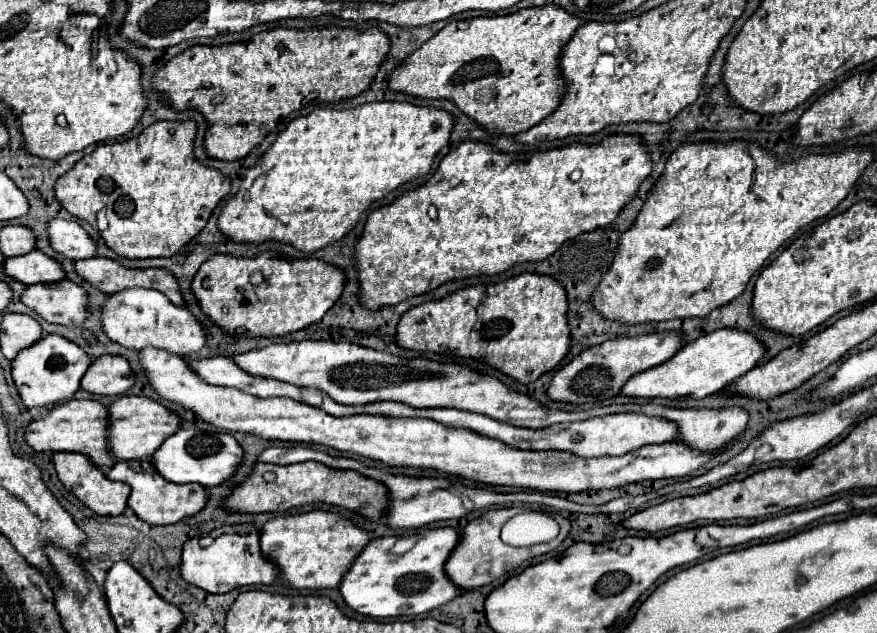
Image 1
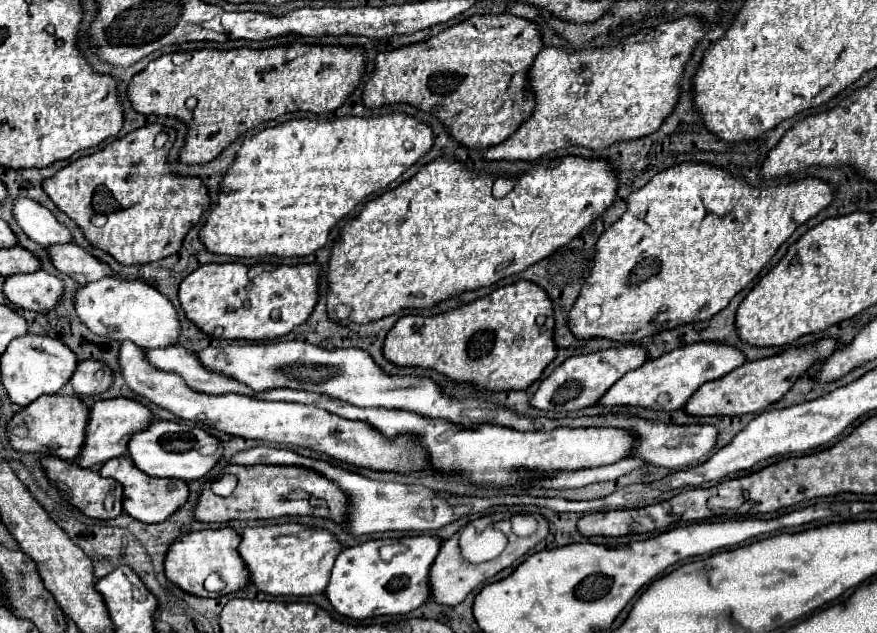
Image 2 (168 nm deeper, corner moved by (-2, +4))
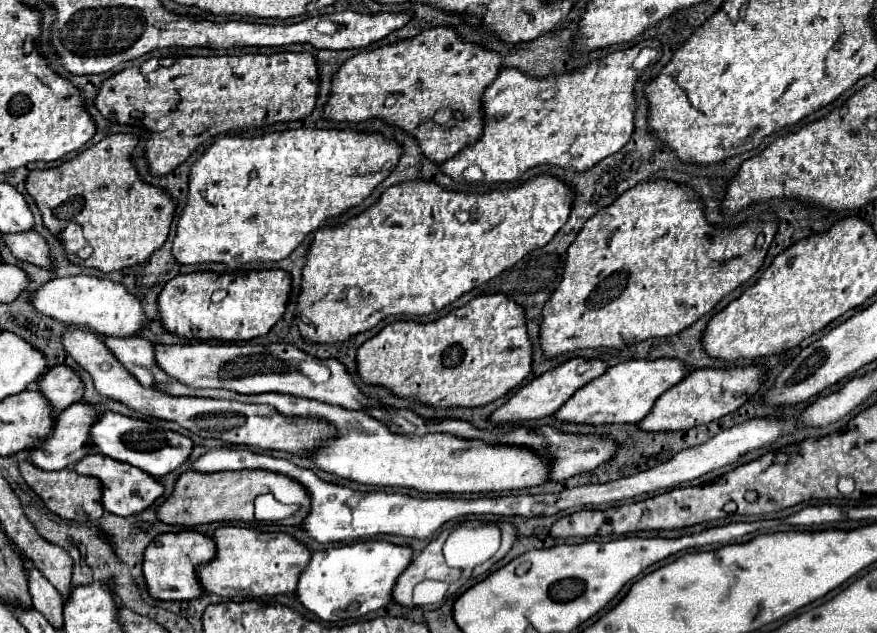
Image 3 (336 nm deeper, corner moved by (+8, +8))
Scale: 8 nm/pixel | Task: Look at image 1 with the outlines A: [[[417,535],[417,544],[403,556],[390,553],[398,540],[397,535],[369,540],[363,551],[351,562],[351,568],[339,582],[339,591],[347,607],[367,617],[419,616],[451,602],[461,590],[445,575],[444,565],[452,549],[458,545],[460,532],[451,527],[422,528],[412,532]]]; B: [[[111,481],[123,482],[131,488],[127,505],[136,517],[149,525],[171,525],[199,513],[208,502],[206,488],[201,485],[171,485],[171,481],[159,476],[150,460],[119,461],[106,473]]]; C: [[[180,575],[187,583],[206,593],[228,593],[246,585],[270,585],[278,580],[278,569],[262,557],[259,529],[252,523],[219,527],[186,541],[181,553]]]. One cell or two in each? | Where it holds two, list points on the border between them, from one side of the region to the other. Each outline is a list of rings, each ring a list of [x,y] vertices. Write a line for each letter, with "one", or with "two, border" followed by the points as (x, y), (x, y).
A: one
B: one
C: one

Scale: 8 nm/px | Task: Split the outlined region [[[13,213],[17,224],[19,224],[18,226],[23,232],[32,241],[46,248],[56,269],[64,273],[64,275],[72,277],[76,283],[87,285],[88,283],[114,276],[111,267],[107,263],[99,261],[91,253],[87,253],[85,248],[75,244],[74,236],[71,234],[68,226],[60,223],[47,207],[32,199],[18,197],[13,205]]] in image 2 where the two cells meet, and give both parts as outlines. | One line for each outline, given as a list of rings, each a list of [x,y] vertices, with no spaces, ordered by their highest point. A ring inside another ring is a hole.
[[[18,197],[13,205],[13,213],[23,232],[44,248],[74,242],[68,226],[60,223],[47,207],[32,199]]]
[[[75,242],[51,245],[46,247],[46,251],[56,269],[64,275],[72,277],[80,285],[87,285],[114,276],[107,263],[99,261]]]

